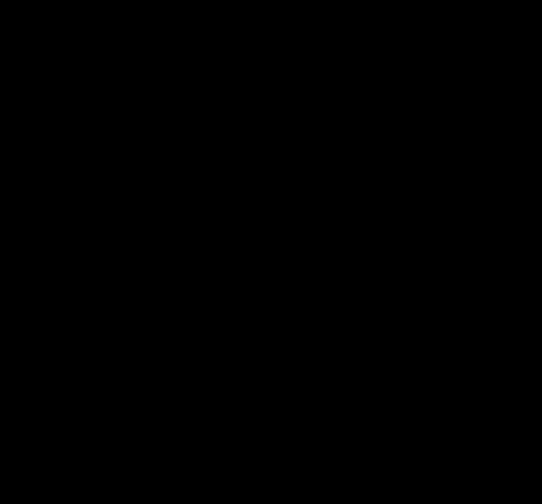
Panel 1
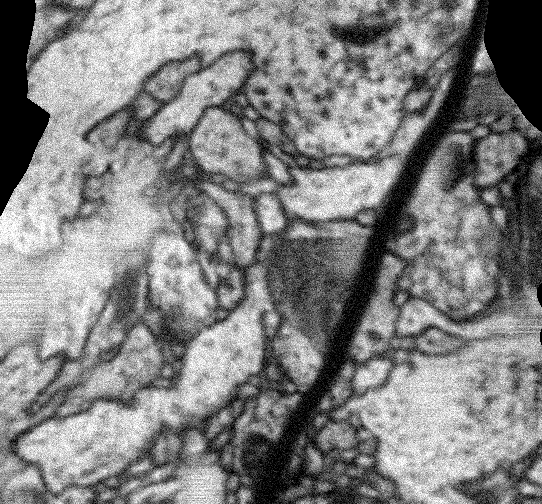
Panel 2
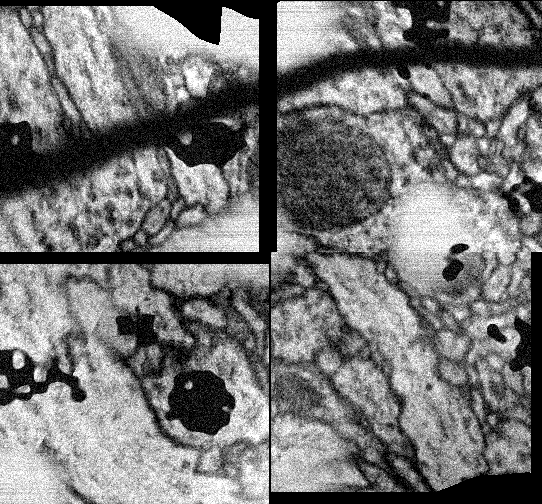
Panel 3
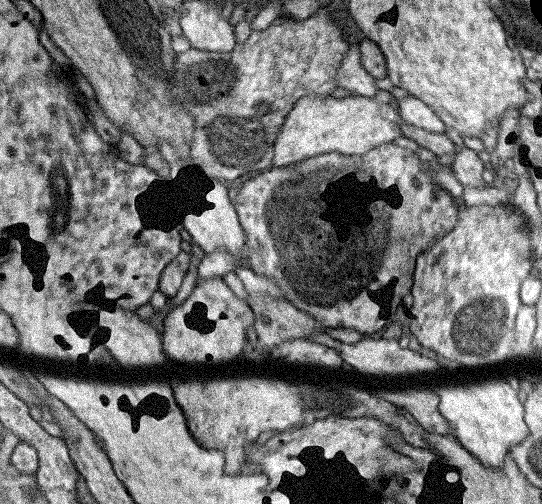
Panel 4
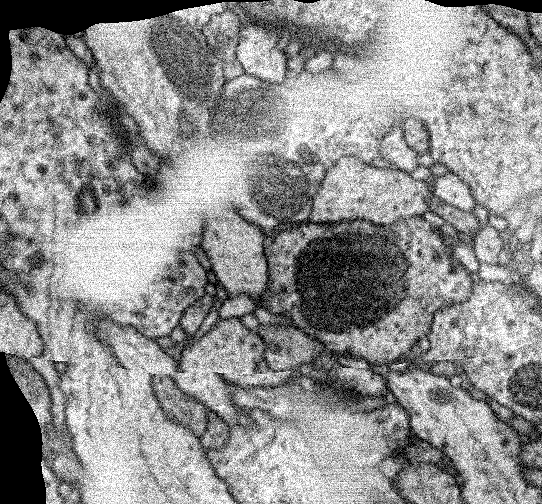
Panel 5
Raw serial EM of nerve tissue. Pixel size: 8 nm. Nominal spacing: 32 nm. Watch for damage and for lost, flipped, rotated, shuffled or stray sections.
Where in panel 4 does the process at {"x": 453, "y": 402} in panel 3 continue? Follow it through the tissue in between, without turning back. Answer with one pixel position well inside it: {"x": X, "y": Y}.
{"x": 480, "y": 404}

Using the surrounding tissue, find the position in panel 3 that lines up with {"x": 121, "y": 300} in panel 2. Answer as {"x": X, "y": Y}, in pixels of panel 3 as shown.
{"x": 313, "y": 402}

